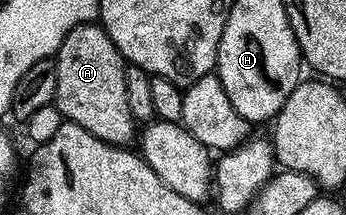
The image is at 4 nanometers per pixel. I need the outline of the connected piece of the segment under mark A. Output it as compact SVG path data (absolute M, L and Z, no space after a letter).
M91 23L89 25L78 25L60 43L56 56L56 95L53 105L62 112L63 118L71 125L84 127L96 139L100 139L109 145L129 146L130 140L135 140L136 122L132 110L128 107L128 87L124 87L124 75L128 64L122 52L112 43L112 39L102 30L101 24Z

